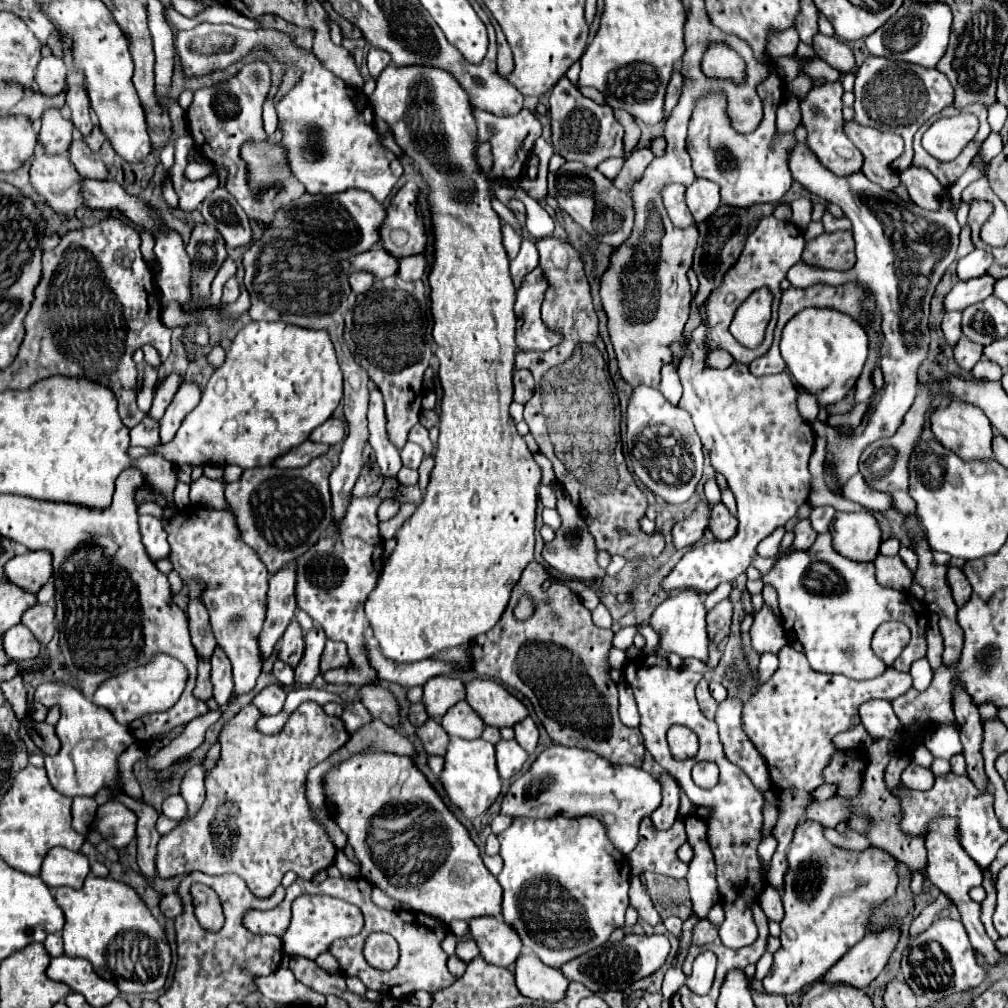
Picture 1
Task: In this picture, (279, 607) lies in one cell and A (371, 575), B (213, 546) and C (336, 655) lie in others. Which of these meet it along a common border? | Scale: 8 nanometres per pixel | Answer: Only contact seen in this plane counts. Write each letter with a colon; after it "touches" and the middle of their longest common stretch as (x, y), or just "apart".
A: touches (294, 585)
B: touches (264, 619)
C: apart

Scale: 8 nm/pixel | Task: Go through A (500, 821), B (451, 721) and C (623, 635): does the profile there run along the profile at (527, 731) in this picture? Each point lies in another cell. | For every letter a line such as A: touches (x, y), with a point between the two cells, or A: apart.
A: apart
B: apart
C: apart

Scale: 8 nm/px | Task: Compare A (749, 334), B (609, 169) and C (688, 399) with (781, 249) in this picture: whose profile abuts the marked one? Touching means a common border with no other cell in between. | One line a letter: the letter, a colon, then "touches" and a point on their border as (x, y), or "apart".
A: touches (733, 316)
B: apart
C: touches (706, 326)

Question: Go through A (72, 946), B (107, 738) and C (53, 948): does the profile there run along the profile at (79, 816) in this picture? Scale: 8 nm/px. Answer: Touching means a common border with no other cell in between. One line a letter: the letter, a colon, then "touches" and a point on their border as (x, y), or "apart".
A: apart
B: touches (82, 795)
C: apart

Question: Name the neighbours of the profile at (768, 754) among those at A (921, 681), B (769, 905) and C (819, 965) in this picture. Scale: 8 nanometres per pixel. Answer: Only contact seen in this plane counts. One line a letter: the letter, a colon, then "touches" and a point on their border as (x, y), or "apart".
A: touches (911, 678)
B: touches (772, 886)
C: touches (787, 851)

